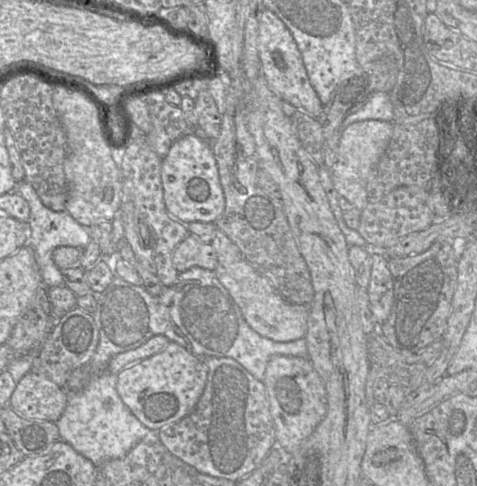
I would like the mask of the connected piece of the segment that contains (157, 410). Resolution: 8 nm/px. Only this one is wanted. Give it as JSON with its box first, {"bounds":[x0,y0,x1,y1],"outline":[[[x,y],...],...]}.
{"bounds":[116,341,206,430],"outline":[[[170,341],[166,348],[117,373],[116,389],[129,410],[151,430],[173,424],[187,416],[199,401],[206,384],[206,368],[200,357]]]}

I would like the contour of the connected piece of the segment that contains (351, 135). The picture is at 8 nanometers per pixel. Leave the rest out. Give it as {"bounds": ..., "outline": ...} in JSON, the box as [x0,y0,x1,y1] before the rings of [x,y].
{"bounds":[329,120,393,210],"outline":[[[382,120],[354,122],[341,132],[335,160],[329,173],[338,194],[361,210],[369,203],[367,182],[370,174],[386,151],[392,134],[393,123]]]}

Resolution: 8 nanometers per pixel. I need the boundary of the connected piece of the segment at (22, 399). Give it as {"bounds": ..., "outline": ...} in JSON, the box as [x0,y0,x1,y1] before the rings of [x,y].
{"bounds":[9,371,67,422],"outline":[[[30,371],[16,384],[9,406],[22,417],[56,422],[67,404],[67,391],[41,372]]]}

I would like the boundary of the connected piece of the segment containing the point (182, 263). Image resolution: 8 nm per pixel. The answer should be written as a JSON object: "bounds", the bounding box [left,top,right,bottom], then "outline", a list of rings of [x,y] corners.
{"bounds":[172,235,218,272],"outline":[[[190,235],[176,246],[172,254],[172,262],[179,272],[192,267],[214,271],[218,264],[213,247],[194,235]]]}

